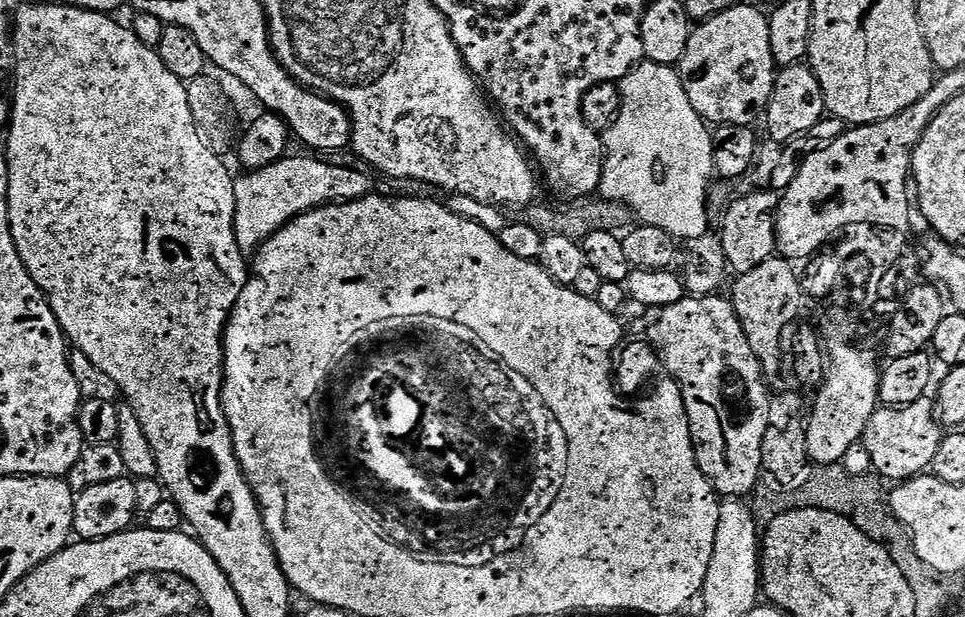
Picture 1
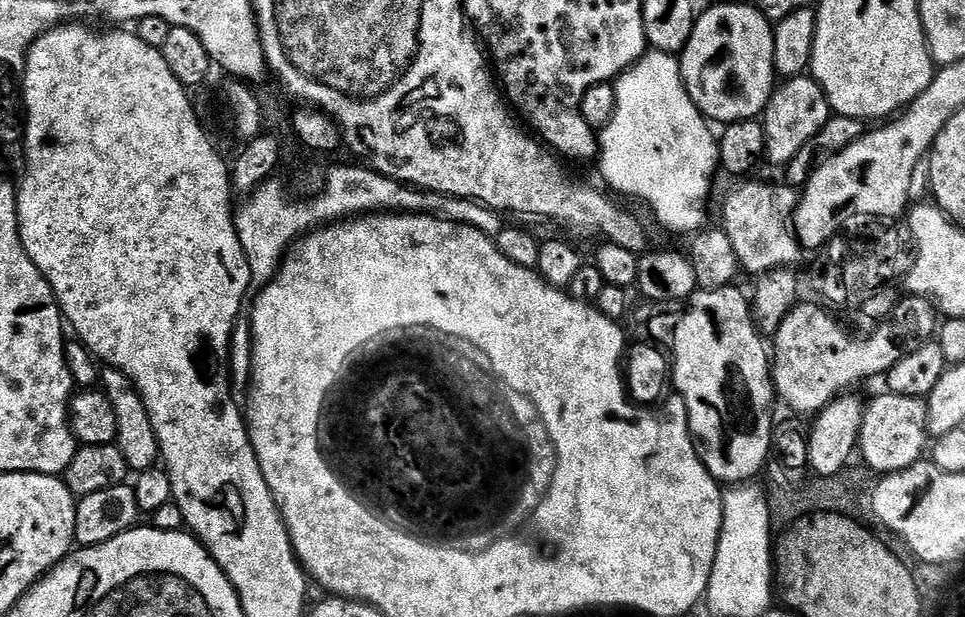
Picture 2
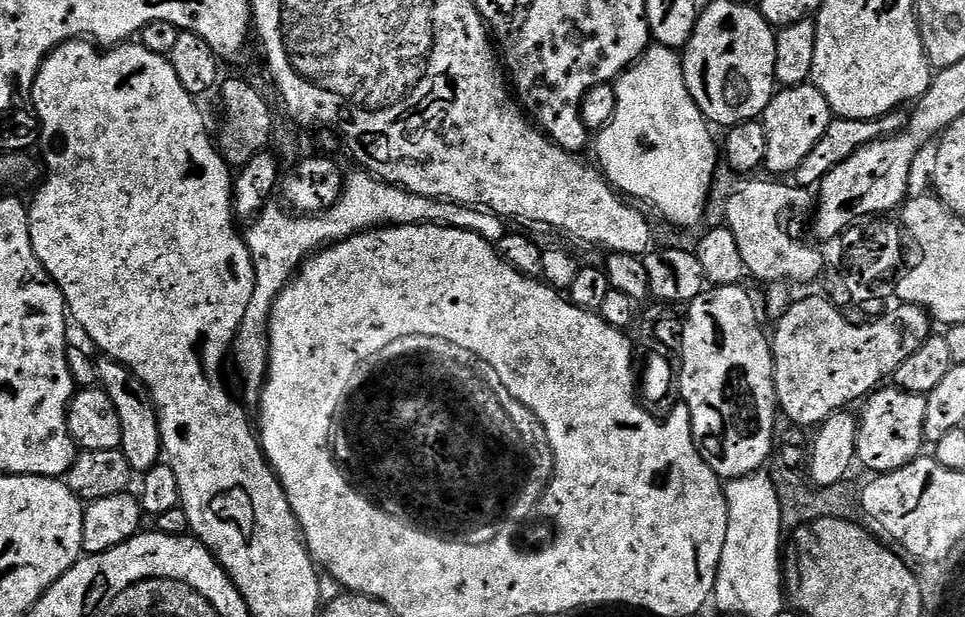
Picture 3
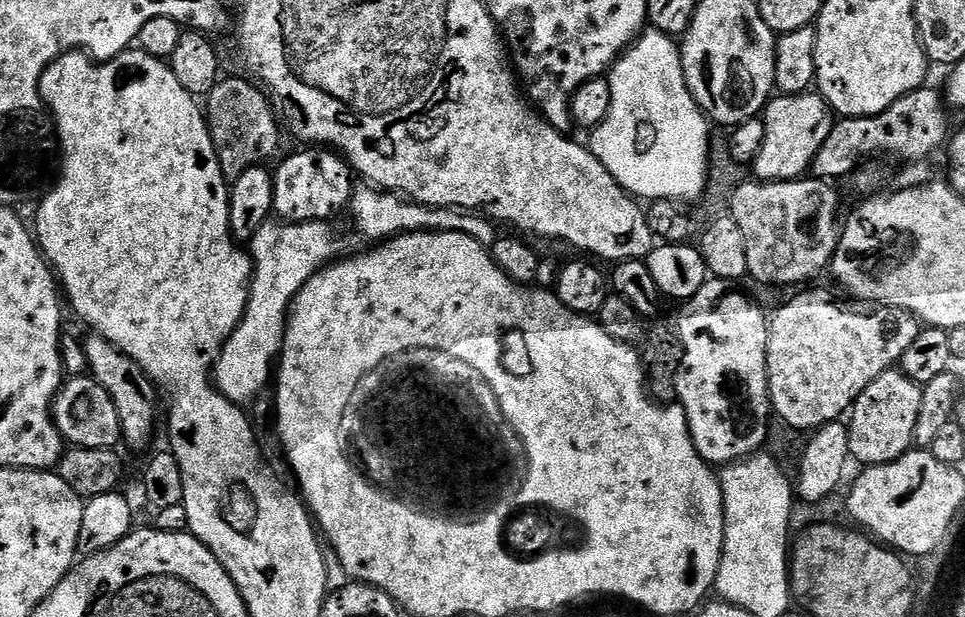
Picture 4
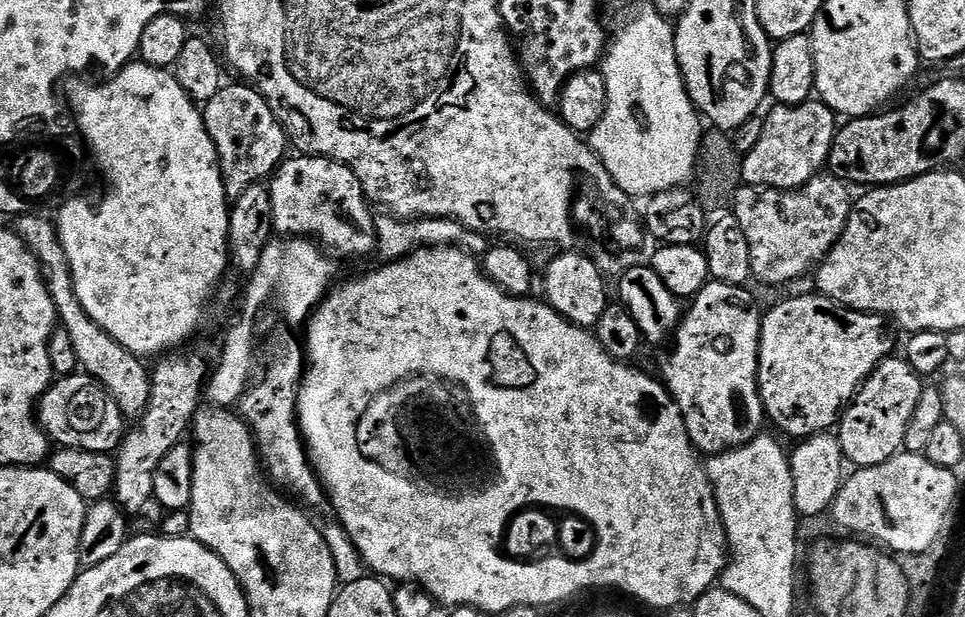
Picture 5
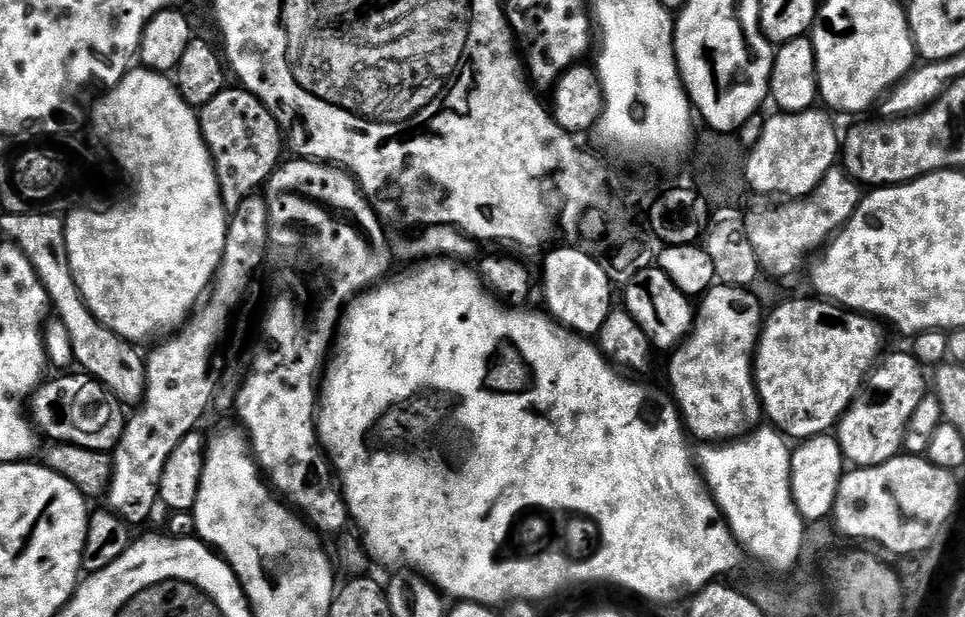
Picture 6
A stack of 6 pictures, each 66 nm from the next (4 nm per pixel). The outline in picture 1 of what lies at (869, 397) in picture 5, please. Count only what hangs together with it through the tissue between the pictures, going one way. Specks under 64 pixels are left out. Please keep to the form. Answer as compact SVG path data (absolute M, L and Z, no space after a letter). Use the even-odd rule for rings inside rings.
M925 398L905 404L902 408L889 408L887 406L877 407L876 412L870 418L862 437L862 448L868 451L872 464L888 480L903 482L927 473L932 467L932 459L938 454L938 448L942 439L942 425L934 411L934 404L931 399Z

